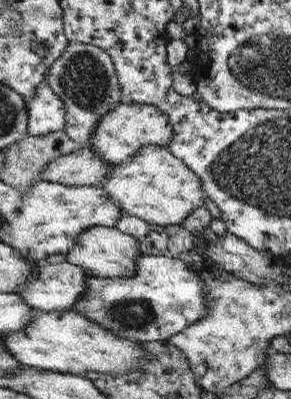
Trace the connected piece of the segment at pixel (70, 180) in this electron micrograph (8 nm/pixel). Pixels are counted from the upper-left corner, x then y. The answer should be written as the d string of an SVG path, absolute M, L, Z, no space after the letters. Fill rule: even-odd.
M87 148L55 157L43 171L43 181L64 183L65 186L97 186L109 174L111 162L105 162L97 152Z

